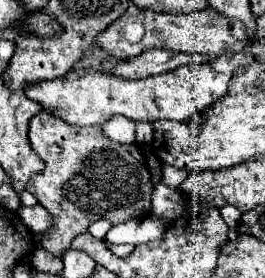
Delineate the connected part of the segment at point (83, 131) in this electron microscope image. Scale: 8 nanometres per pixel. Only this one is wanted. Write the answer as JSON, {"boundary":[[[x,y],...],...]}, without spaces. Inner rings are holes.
{"boundary":[[[38,112],[30,120],[28,130],[32,150],[44,160],[44,170],[28,180],[26,190],[36,196],[54,218],[56,226],[44,236],[44,250],[60,256],[76,234],[88,230],[94,220],[106,218],[110,224],[120,224],[132,218],[144,218],[150,212],[152,176],[140,148],[112,142],[102,134],[100,126],[72,126],[60,118]],[[104,158],[104,168],[100,164]]]}

